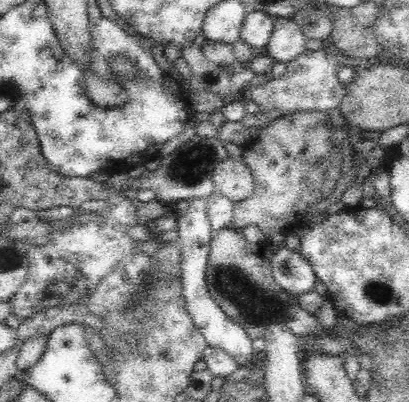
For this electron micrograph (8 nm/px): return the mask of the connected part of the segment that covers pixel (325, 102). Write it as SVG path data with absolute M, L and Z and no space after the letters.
M323 48L306 49L297 58L285 64L286 70L279 78L251 87L251 100L258 104L260 112L265 113L277 108L283 115L313 110L328 113L329 110L338 108L346 91L346 84L341 83L337 77L337 71L342 65L339 56Z

